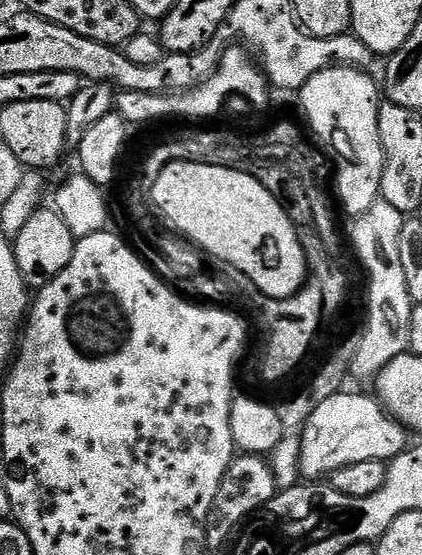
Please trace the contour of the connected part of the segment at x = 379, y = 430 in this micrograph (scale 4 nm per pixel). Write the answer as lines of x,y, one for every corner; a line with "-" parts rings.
341,393
322,401
314,413
310,413
310,421
306,421
299,432
302,445
300,474
305,480
323,480
346,465
358,465
358,461
391,461
405,450
405,432
387,414
382,413
380,400
368,395

